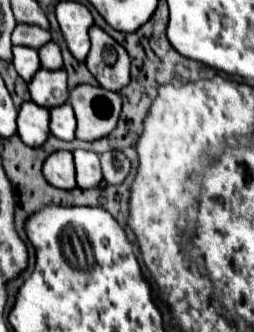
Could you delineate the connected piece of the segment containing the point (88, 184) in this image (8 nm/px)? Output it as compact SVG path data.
M76 150L74 164L76 164L76 182L80 188L96 188L104 180L98 154L88 150Z

